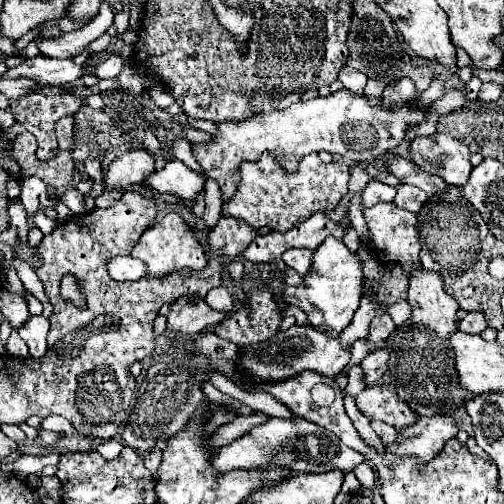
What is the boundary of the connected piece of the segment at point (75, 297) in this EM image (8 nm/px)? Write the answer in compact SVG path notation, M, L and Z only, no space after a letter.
M66 274L62 280L60 280L60 296L68 302L72 302L74 306L82 308L82 304L86 302L86 298L82 296L82 286L78 284L78 278L76 276L70 276Z

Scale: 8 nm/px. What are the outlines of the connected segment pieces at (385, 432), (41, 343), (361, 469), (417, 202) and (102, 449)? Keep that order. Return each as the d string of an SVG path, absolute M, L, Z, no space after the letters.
M372 422L372 428L382 438L382 442L386 442L386 444L392 444L398 440L398 430L394 426L388 426L384 422Z
M30 316L20 328L18 328L18 334L20 338L28 344L30 348L30 358L34 360L40 360L48 346L46 346L46 336L48 336L48 320L44 316Z
M368 462L358 464L358 466L354 468L354 474L356 474L356 478L358 478L366 488L372 488L372 486L376 484L376 472L374 472L372 464L368 464Z
M400 184L398 192L396 192L396 198L394 198L394 204L398 208L410 210L410 212L420 212L422 204L426 204L426 200L428 200L428 196L426 196L424 190L420 190L416 186L410 186L410 184Z
M108 440L99 444L96 451L107 460L117 458L123 449L123 445L115 440Z

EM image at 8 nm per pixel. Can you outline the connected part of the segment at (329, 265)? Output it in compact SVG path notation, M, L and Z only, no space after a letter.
M328 236L322 246L314 252L312 270L304 276L300 286L284 288L284 302L302 308L308 314L308 324L320 330L328 330L332 336L338 336L350 322L354 312L358 310L360 298L364 294L362 288L362 262L356 252L352 252L342 240Z

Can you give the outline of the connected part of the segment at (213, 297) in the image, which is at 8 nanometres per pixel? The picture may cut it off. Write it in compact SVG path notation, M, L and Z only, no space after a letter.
M226 286L212 288L212 290L206 294L206 302L208 302L212 308L224 310L224 312L232 312L232 308L234 308L232 296L230 296L230 292L228 292Z

